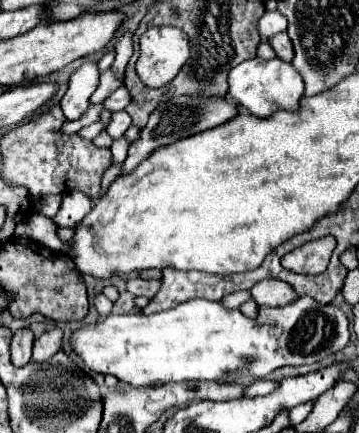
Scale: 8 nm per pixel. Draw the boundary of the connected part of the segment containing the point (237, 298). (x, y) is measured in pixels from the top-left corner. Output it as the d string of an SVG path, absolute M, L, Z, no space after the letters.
M239 291L239 293L231 293L229 297L225 297L225 301L221 301L225 307L231 307L231 309L235 309L235 307L239 307L241 303L245 303L245 301L249 301L251 299L251 293L249 291Z

